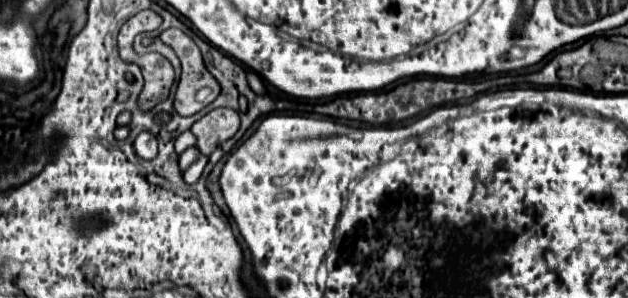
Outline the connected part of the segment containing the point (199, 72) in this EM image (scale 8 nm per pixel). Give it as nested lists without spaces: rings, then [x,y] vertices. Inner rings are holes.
[[[167,29],[159,35],[159,39],[175,51],[183,65],[183,75],[177,91],[177,113],[189,117],[213,103],[219,95],[219,83],[205,69],[201,51],[193,39],[187,37],[181,29]]]

